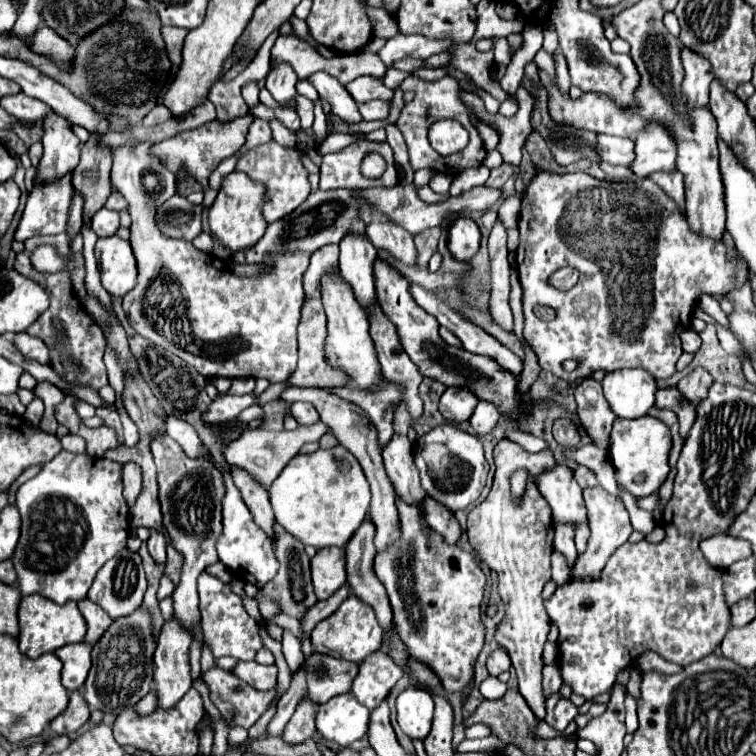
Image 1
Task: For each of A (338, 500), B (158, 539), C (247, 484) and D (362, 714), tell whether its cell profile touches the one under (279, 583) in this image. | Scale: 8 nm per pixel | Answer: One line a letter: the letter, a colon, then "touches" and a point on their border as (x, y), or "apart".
A: touches (290, 533)
B: apart
C: touches (272, 528)
D: apart

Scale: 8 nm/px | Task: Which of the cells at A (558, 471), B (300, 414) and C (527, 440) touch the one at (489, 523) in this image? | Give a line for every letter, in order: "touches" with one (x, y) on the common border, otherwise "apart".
A: touches (541, 493)
B: apart
C: touches (523, 447)

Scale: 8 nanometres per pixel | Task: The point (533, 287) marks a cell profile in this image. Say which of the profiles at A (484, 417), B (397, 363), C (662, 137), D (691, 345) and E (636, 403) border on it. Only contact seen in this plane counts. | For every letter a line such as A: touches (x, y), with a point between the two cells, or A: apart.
A: apart
B: apart
C: touches (640, 177)
D: touches (680, 338)
E: touches (634, 368)

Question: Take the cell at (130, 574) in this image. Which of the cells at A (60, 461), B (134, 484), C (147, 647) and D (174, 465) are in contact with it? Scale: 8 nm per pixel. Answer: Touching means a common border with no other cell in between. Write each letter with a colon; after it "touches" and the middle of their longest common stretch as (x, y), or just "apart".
A: touches (101, 567)
B: apart
C: touches (128, 614)
D: apart

